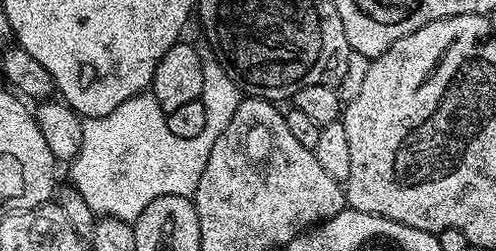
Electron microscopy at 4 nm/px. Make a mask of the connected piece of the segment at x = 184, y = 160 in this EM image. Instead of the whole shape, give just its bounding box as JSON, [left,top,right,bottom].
[70,58,242,222]

